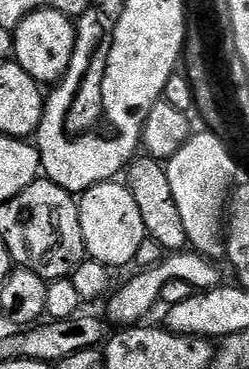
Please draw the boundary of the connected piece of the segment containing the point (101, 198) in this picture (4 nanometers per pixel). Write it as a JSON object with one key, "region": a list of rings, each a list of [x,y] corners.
{"region":[[[108,180],[105,184],[96,184],[82,193],[78,203],[85,253],[100,264],[105,264],[110,270],[126,267],[139,254],[140,247],[143,246],[144,240],[146,244],[148,236],[146,226],[142,222],[142,210],[138,210],[138,202],[134,202],[134,194],[130,194],[127,183]]]}

